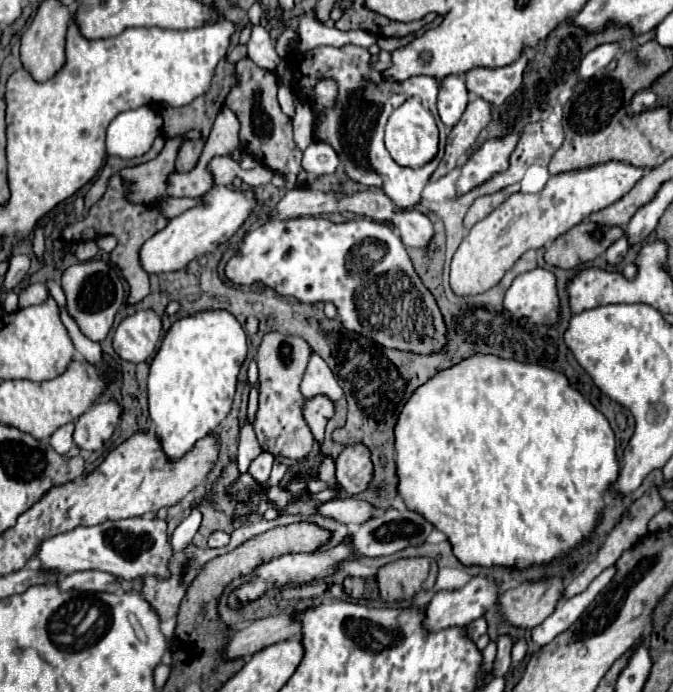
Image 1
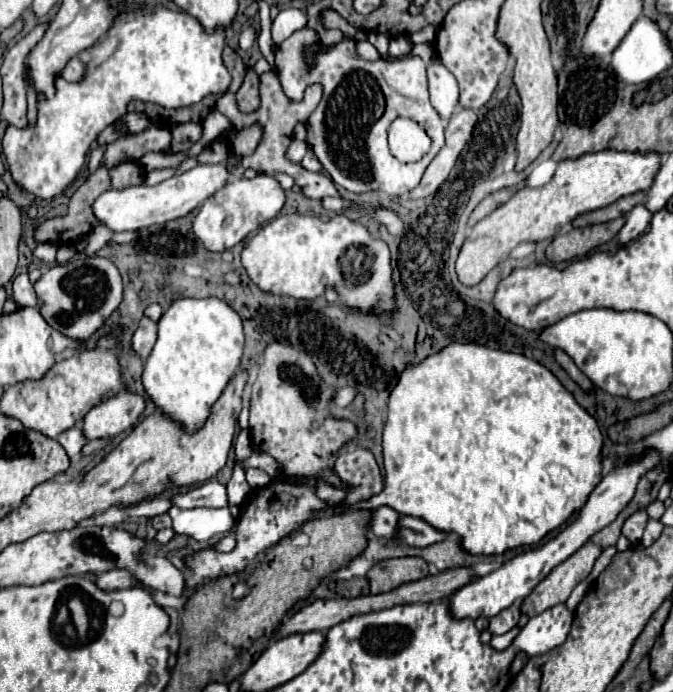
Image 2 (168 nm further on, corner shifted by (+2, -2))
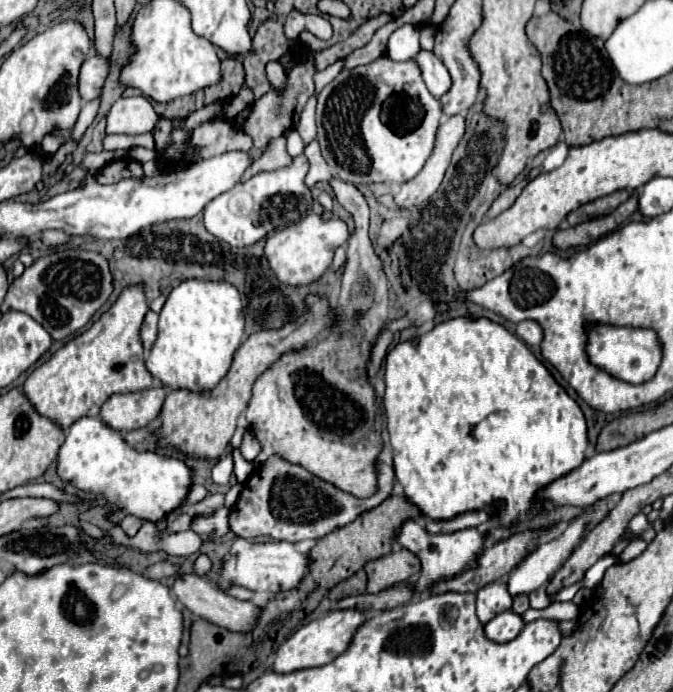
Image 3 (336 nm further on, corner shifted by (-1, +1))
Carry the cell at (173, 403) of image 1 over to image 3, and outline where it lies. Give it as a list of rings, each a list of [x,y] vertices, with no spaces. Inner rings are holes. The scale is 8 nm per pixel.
[[[185,280],[167,296],[159,314],[159,336],[145,360],[153,378],[171,390],[213,390],[231,368],[235,350],[243,342],[243,304],[235,286],[227,282]]]

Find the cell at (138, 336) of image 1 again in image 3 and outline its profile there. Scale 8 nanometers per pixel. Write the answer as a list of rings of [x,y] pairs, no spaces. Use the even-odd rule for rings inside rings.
[[[147,312],[145,314],[145,320],[143,320],[143,326],[141,326],[141,342],[143,342],[143,348],[145,352],[151,350],[155,338],[157,338],[157,314],[155,312]]]

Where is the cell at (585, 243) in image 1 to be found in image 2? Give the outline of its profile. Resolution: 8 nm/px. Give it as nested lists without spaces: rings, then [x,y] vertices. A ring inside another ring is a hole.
[[[618,217],[618,219],[608,221],[608,223],[572,229],[566,235],[558,235],[548,245],[546,257],[552,263],[560,263],[560,261],[570,261],[574,257],[586,255],[594,247],[600,247],[606,241],[610,241],[624,227],[624,221],[626,221],[624,217]]]

